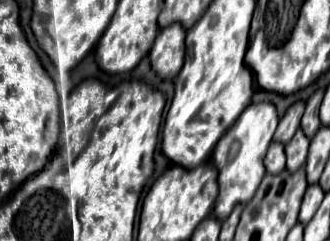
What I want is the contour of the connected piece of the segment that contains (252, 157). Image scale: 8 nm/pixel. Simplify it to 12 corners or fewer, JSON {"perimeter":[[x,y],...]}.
{"perimeter":[[250,103],[216,143],[220,221],[248,203],[278,115]]}

